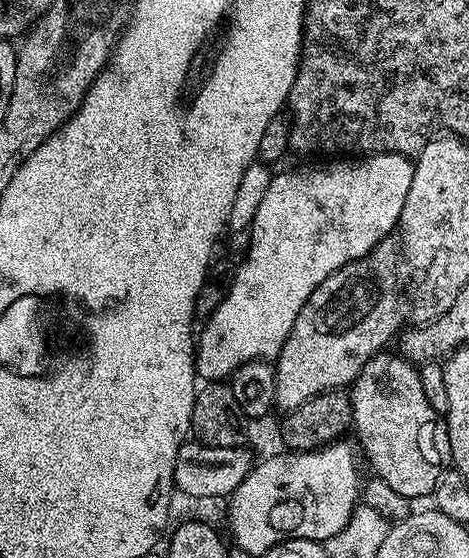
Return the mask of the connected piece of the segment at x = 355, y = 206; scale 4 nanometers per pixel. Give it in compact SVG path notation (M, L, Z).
M373 153L361 156L359 159L336 159L333 161L336 162L329 169L300 169L297 173L277 172L273 176L266 195L262 195L262 203L258 207L258 215L254 215L252 220L252 228L250 230L252 242L248 245L248 254L245 255L244 262L237 267L236 274L232 277L232 282L228 285L228 294L217 303L216 310L209 315L208 322L204 325L204 330L201 333L199 330L198 340L194 345L194 364L197 378L203 379L208 383L228 379L231 378L235 369L242 367L242 363L261 359L275 359L282 351L282 343L286 343L286 339L290 335L290 327L294 327L294 319L298 319L298 311L302 311L306 299L310 299L312 292L334 270L339 269L340 266L346 263L364 257L379 241L391 234L388 233L391 229L393 232L397 228L402 215L402 207L406 203L406 191L410 191L413 162L403 153Z

